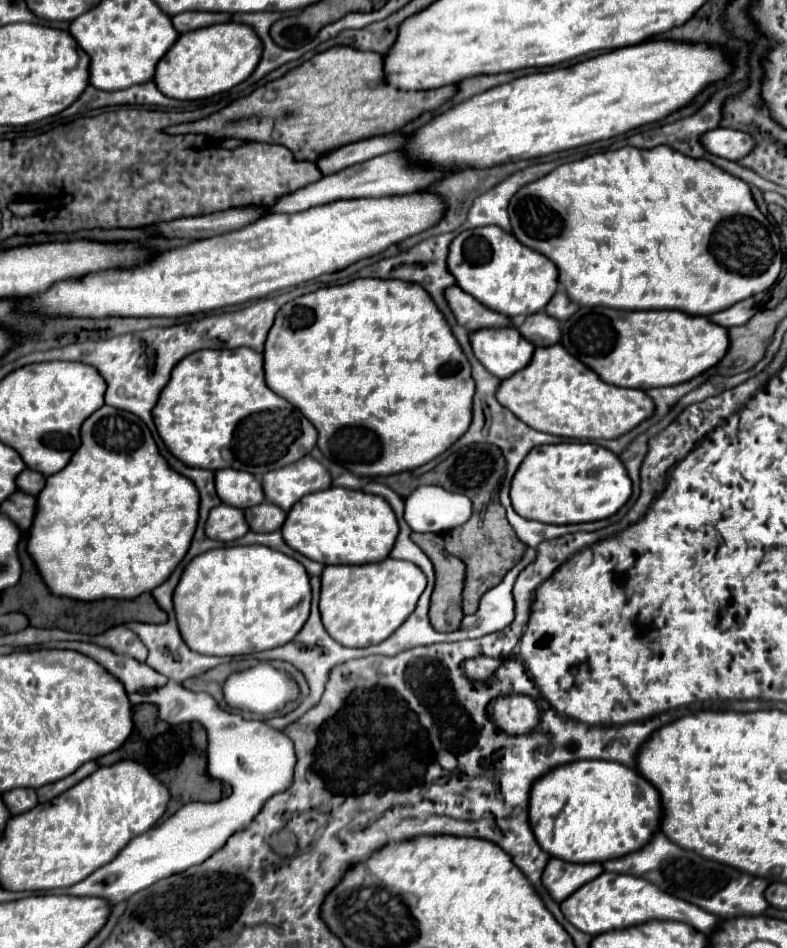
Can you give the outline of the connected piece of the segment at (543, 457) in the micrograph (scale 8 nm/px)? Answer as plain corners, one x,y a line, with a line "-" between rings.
592,442
536,446
522,460
510,488
512,508
522,514
522,518
536,518
544,524
578,524
608,518
626,504
630,494
632,482
620,458

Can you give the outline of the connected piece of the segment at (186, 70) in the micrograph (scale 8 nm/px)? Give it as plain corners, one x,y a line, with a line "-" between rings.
214,24
186,32
170,48
170,52
158,62
154,82
162,94
176,100
200,100
214,94
222,94
240,82
244,82
262,56
262,42
254,30
246,24

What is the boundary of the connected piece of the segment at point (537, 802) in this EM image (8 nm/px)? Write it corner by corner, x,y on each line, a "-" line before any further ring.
576,760
548,770
530,790
528,822
550,856
566,862
604,862
642,848
660,830
660,794
634,768
606,760

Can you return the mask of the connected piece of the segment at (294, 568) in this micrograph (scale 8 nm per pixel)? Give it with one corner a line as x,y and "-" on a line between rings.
268,546
216,548
190,560
174,590
172,602
178,630
190,650
208,656
250,654
282,646
300,632
310,614
310,582
300,562
286,558
286,554
278,554

